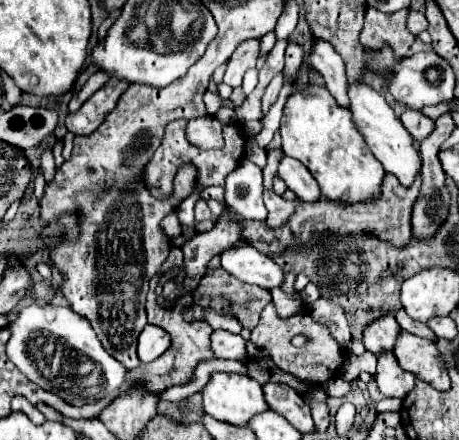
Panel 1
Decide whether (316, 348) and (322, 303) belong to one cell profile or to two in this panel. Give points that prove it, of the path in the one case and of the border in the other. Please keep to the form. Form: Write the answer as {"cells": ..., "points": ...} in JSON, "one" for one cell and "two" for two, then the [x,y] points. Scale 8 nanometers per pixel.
{"cells":"two","points":[[307,310],[309,316],[312,316],[315,322],[326,327],[330,335],[341,347],[341,350],[346,353]]}

